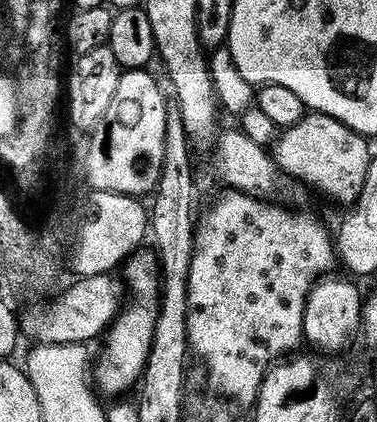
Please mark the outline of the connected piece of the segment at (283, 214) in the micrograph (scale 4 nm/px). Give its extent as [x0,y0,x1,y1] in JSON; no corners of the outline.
[186,189,336,405]

